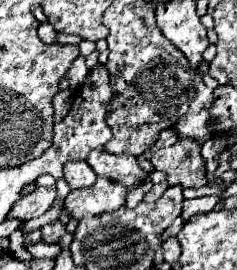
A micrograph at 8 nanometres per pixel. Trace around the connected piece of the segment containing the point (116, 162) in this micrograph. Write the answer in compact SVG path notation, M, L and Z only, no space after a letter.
M93 149L87 157L87 163L99 177L109 177L111 181L129 189L129 195L125 199L125 207L129 209L139 205L143 201L143 195L153 187L139 161L131 155L113 155L105 149Z

